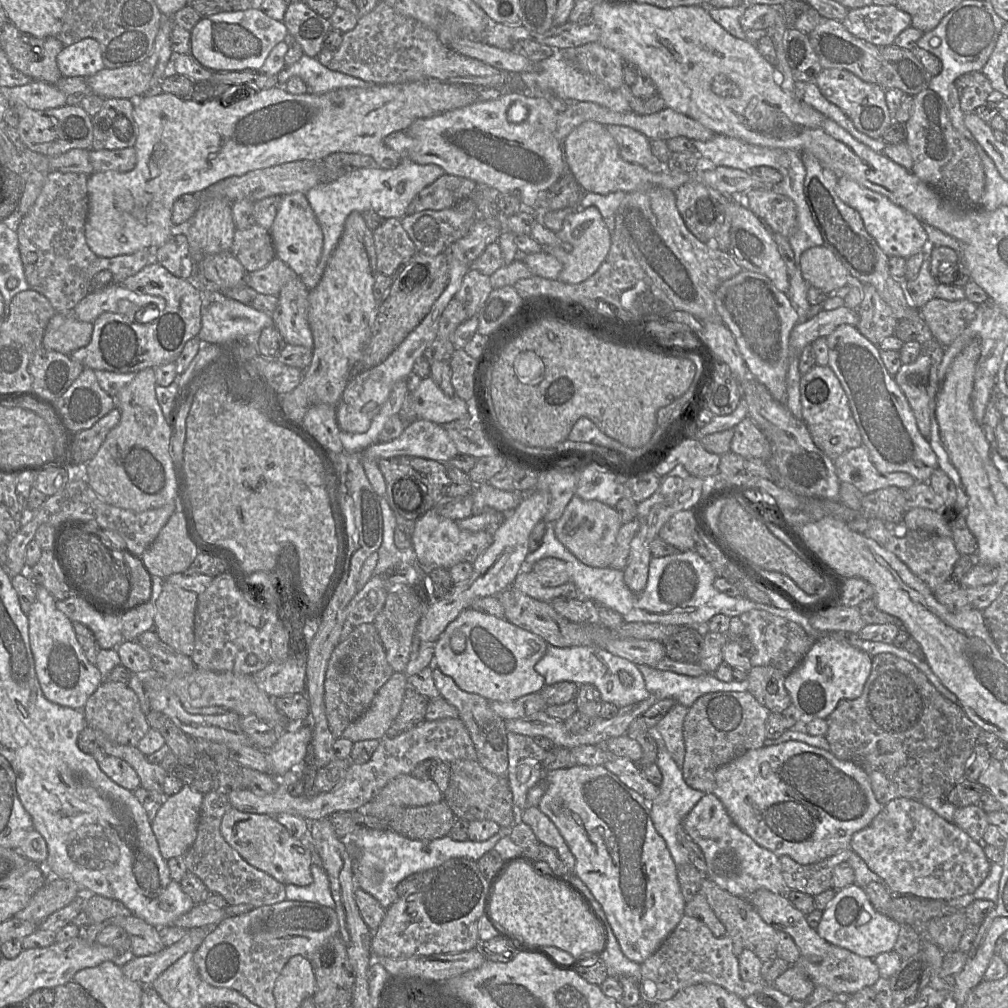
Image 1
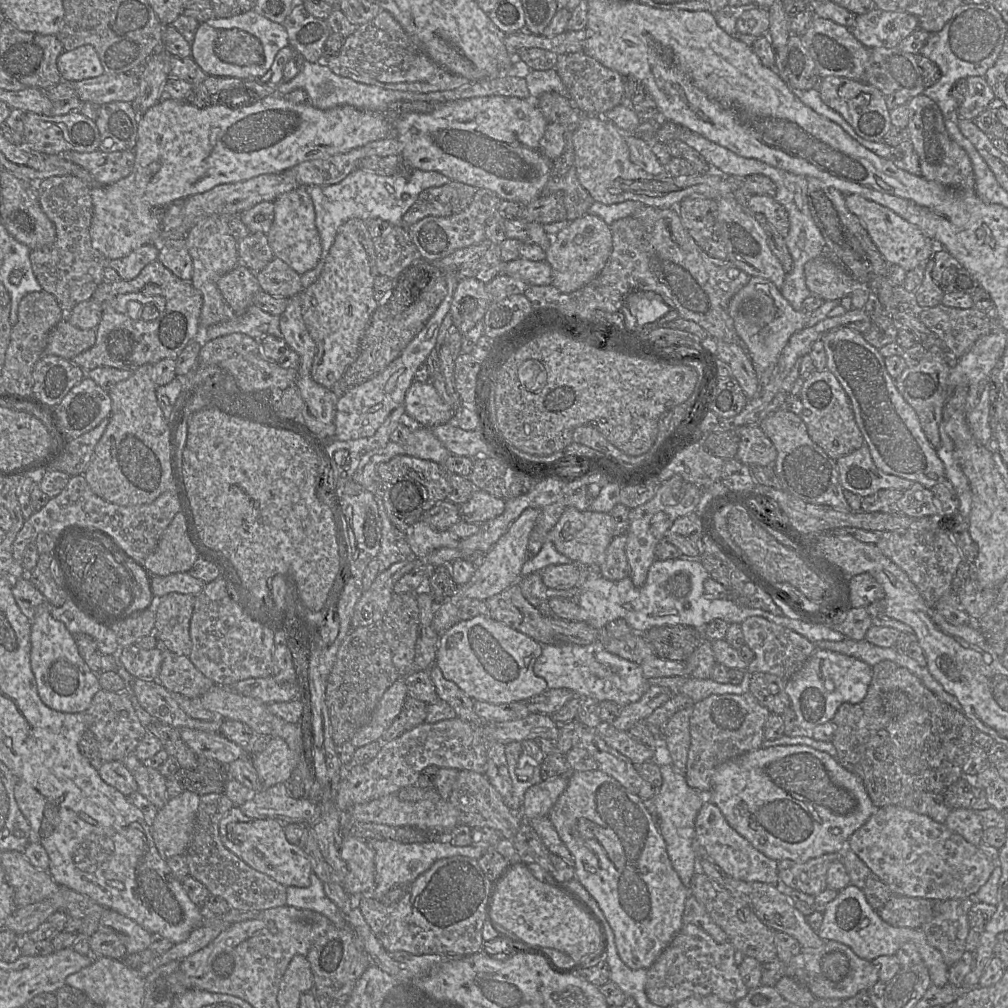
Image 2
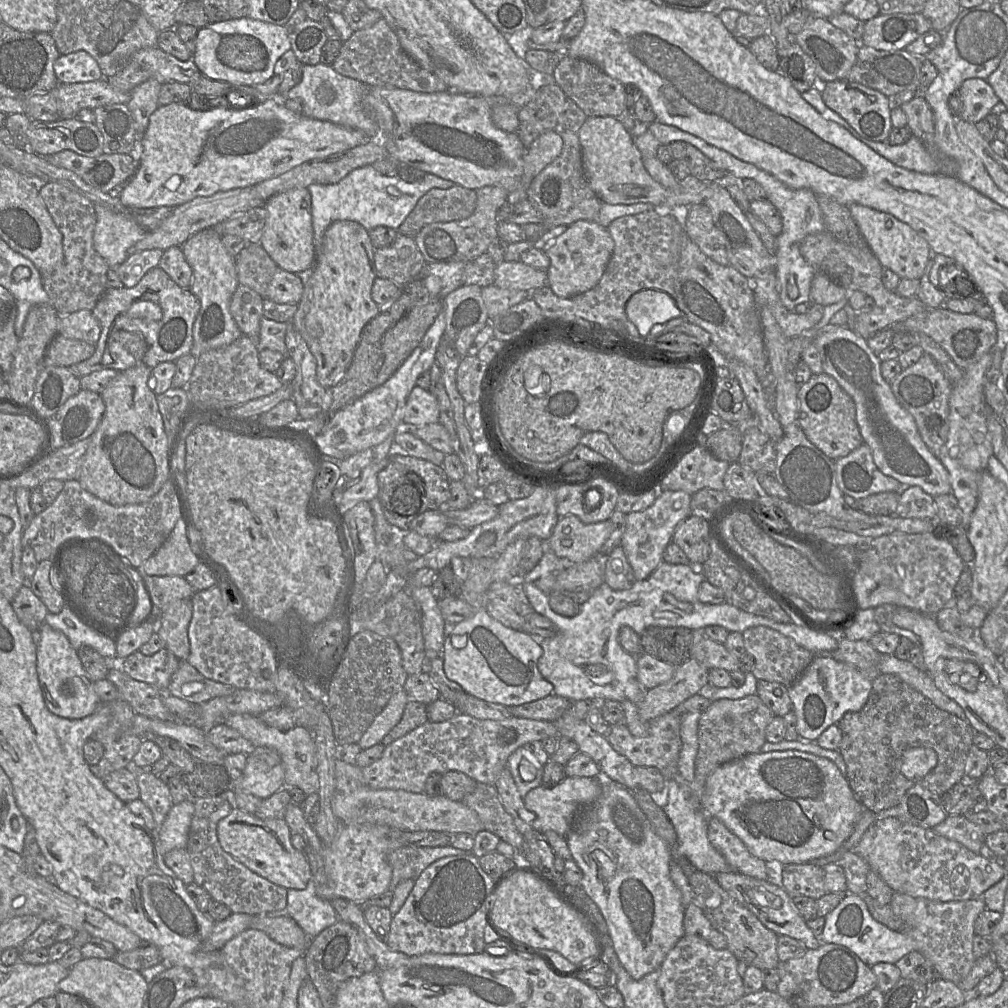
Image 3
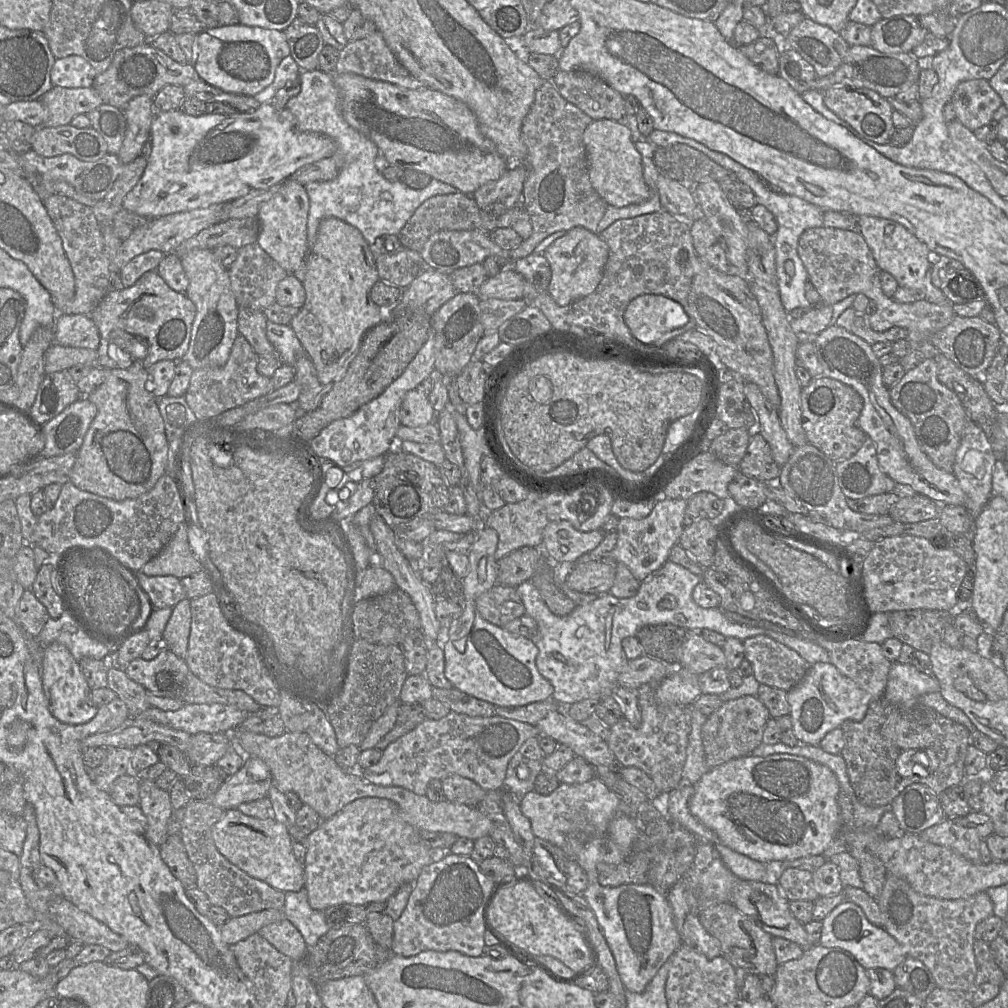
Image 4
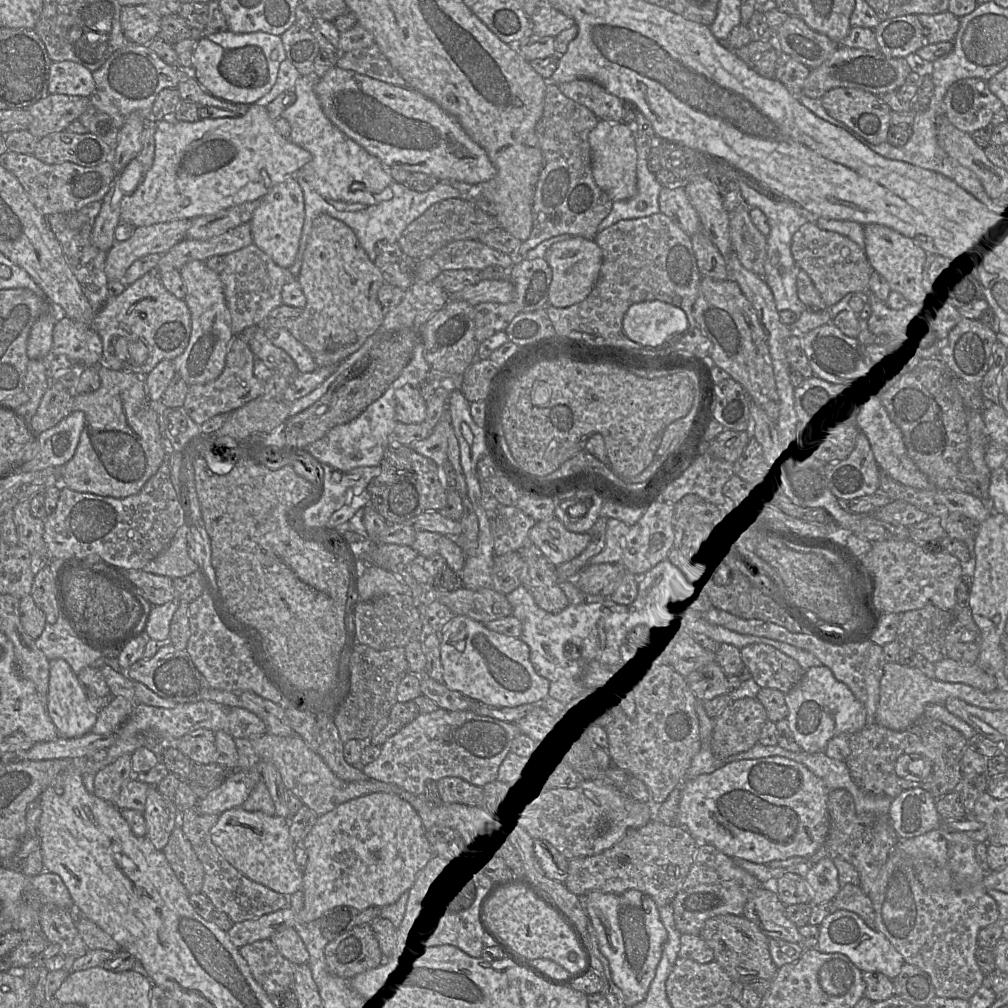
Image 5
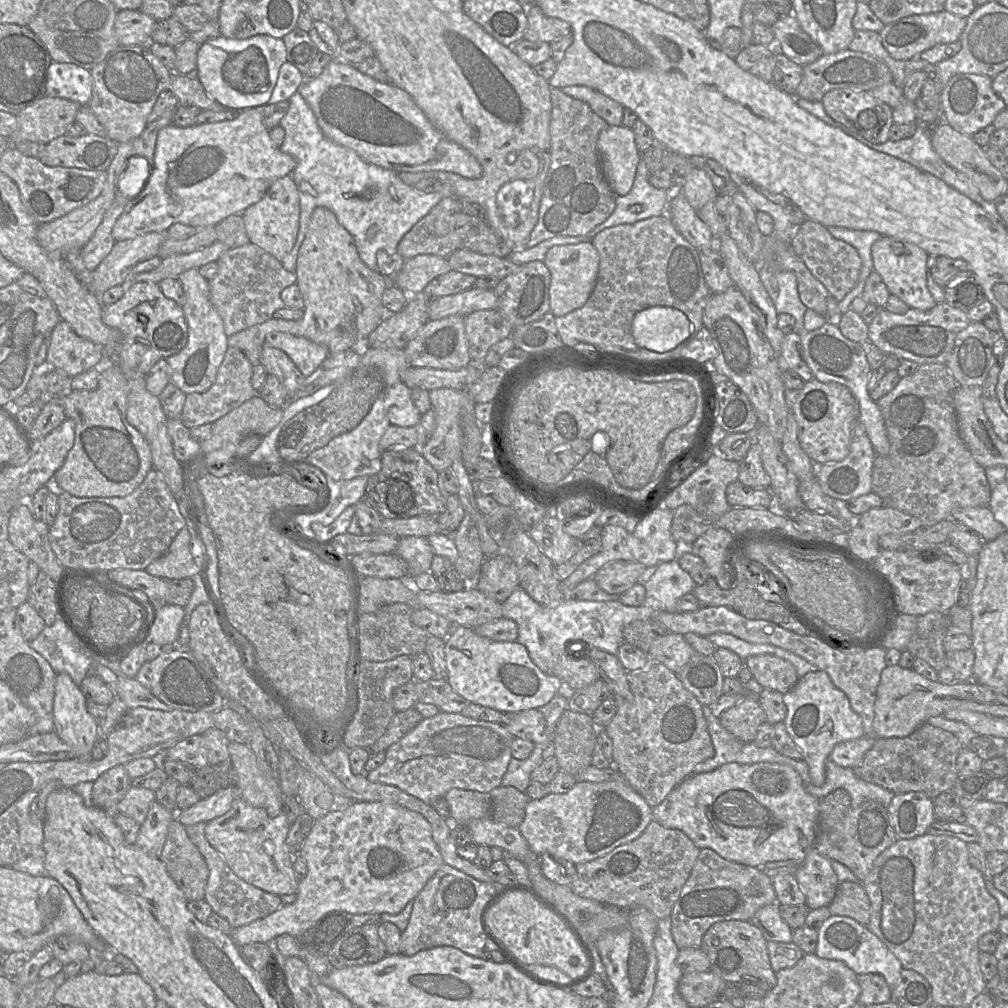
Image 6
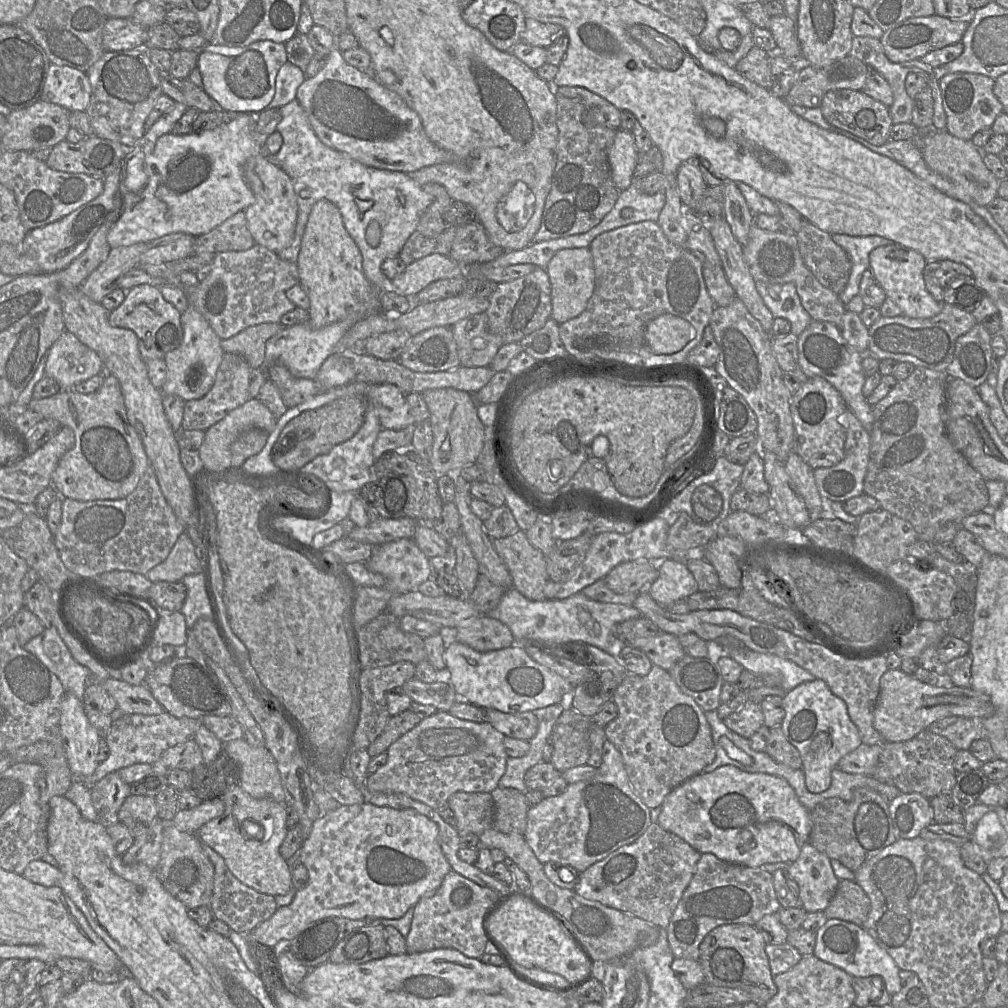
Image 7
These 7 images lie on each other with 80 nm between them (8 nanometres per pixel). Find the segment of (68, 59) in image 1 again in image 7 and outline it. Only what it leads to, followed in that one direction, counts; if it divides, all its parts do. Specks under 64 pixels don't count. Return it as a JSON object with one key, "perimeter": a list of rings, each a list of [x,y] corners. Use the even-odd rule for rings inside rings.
{"perimeter":[[[52,64],[48,69],[41,100],[66,108],[69,112],[86,111],[91,85],[86,72],[70,66]]]}

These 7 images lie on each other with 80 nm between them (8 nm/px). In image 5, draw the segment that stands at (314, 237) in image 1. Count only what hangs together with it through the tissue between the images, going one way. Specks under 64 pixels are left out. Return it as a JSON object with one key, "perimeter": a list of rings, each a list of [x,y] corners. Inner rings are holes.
{"perimeter":[[[295,177],[275,185],[254,210],[251,220],[253,244],[267,254],[277,265],[289,268],[295,261],[305,219],[304,194]]]}

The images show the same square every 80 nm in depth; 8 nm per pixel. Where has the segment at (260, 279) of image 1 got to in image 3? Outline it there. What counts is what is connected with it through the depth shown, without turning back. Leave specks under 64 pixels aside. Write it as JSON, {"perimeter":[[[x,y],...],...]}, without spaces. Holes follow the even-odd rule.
{"perimeter":[[[278,268],[267,290],[266,298],[279,304],[298,304],[304,289],[298,274]]]}

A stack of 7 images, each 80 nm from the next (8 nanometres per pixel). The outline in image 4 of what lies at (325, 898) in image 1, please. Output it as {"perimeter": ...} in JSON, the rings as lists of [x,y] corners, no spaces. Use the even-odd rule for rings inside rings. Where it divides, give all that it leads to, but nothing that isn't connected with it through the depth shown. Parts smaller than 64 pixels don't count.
{"perimeter":[[[307,890],[286,891],[283,913],[302,934],[308,949],[314,947],[321,936],[330,929],[324,911],[314,910],[308,902]]]}

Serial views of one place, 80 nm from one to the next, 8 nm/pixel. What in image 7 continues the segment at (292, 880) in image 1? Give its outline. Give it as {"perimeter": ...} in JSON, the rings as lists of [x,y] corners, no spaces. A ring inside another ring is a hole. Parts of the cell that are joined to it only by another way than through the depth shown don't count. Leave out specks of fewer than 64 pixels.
{"perimeter":[[[239,785],[224,792],[222,799],[225,804],[223,814],[202,825],[196,833],[197,837],[223,857],[231,873],[241,883],[272,896],[287,894],[293,889],[291,862],[286,861],[279,852],[289,829],[286,825],[286,804],[270,798],[254,798]],[[247,820],[262,826],[262,839],[246,836],[242,825]]]}

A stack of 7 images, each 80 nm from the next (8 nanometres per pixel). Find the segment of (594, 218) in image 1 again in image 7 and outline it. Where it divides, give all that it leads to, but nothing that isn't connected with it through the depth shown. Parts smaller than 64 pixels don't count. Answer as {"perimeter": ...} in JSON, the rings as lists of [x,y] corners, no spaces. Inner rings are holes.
{"perimeter":[[[589,247],[557,251],[549,261],[546,272],[551,285],[551,317],[561,324],[580,315],[595,288],[593,257]]]}

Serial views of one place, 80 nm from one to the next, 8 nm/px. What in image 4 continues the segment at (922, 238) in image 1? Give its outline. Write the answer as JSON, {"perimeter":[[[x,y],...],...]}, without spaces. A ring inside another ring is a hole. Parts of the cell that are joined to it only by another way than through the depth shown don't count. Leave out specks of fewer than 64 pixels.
{"perimeter":[[[868,215],[858,216],[857,219],[859,232],[869,246],[878,267],[892,274],[899,286],[916,291],[923,297],[925,274],[931,267],[927,245],[894,220]]]}

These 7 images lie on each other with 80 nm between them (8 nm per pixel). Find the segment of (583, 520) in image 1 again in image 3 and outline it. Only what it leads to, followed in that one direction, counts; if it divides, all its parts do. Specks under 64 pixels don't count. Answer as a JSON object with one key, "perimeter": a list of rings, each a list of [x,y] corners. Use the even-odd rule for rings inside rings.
{"perimeter":[[[574,514],[559,516],[546,548],[572,563],[591,559],[599,554],[610,536],[611,522],[584,523]]]}

